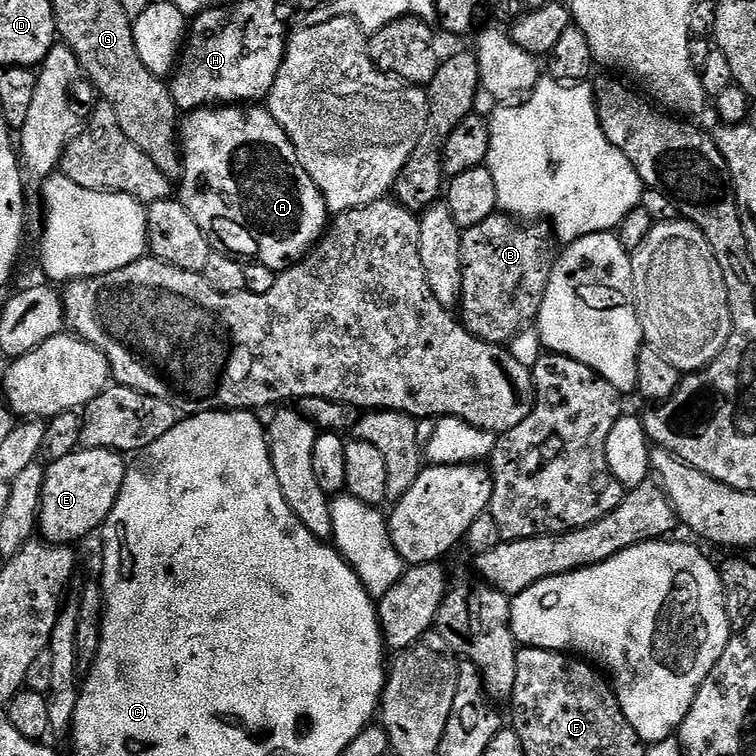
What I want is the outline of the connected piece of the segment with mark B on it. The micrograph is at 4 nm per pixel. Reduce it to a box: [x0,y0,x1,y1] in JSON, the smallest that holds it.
[458,214,557,346]

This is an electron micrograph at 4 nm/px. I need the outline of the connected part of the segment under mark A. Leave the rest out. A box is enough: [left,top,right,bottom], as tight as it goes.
[178,106,330,274]

